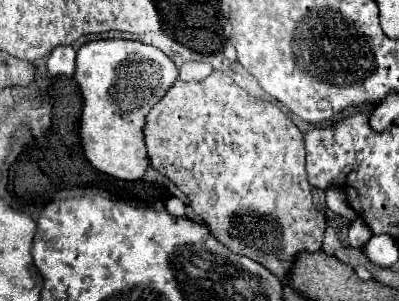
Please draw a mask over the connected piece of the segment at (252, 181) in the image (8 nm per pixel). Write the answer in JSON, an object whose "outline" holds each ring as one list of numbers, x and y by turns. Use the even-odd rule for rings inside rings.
{"outline":[[214,70,200,82,176,80,164,98,148,112,144,144,150,166,168,176,190,200,192,210,206,222,216,240,230,252,248,256,286,284,292,262,302,252,320,252,326,218,312,204,312,186,306,180,304,138,292,118,276,104,250,96,228,74]]}

